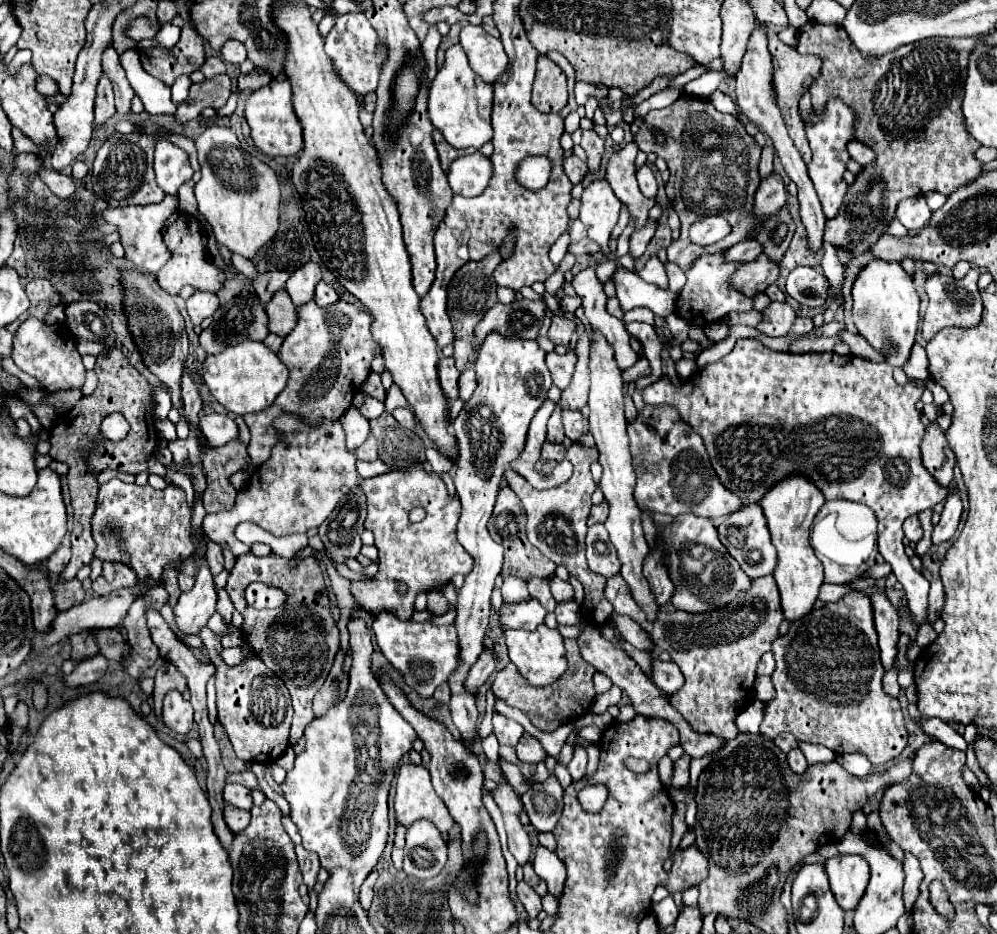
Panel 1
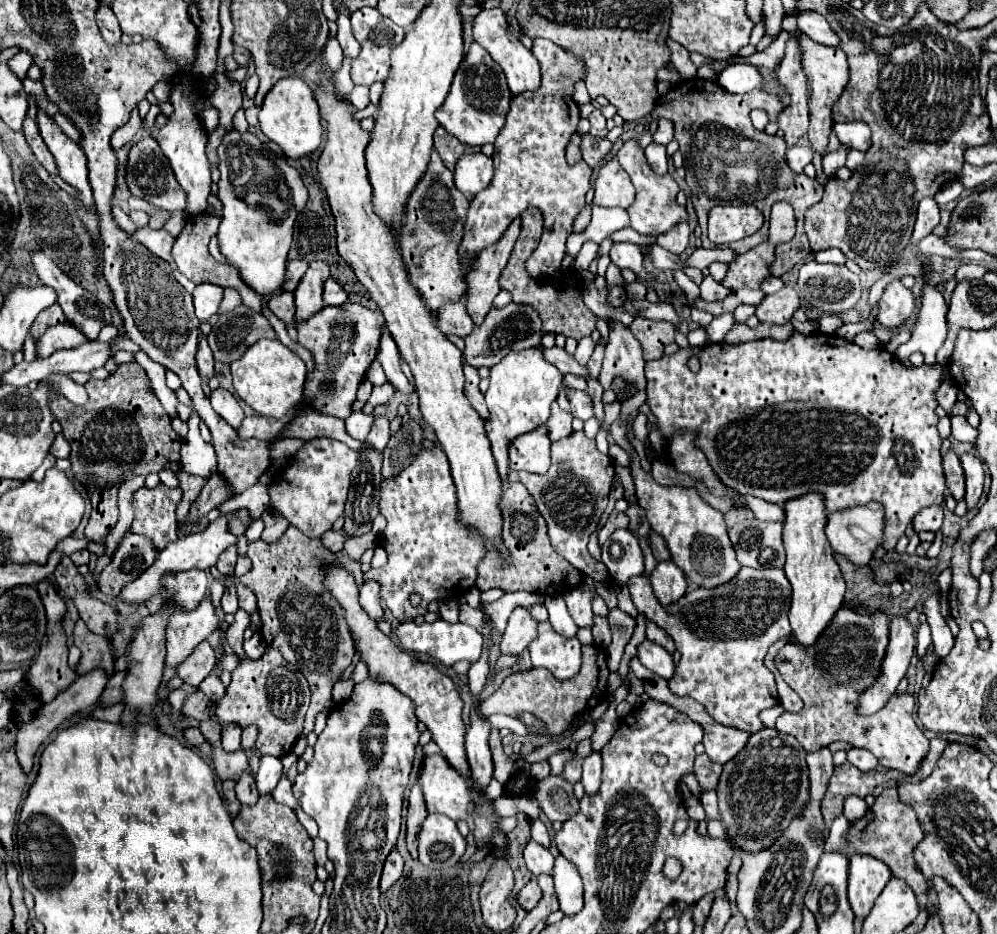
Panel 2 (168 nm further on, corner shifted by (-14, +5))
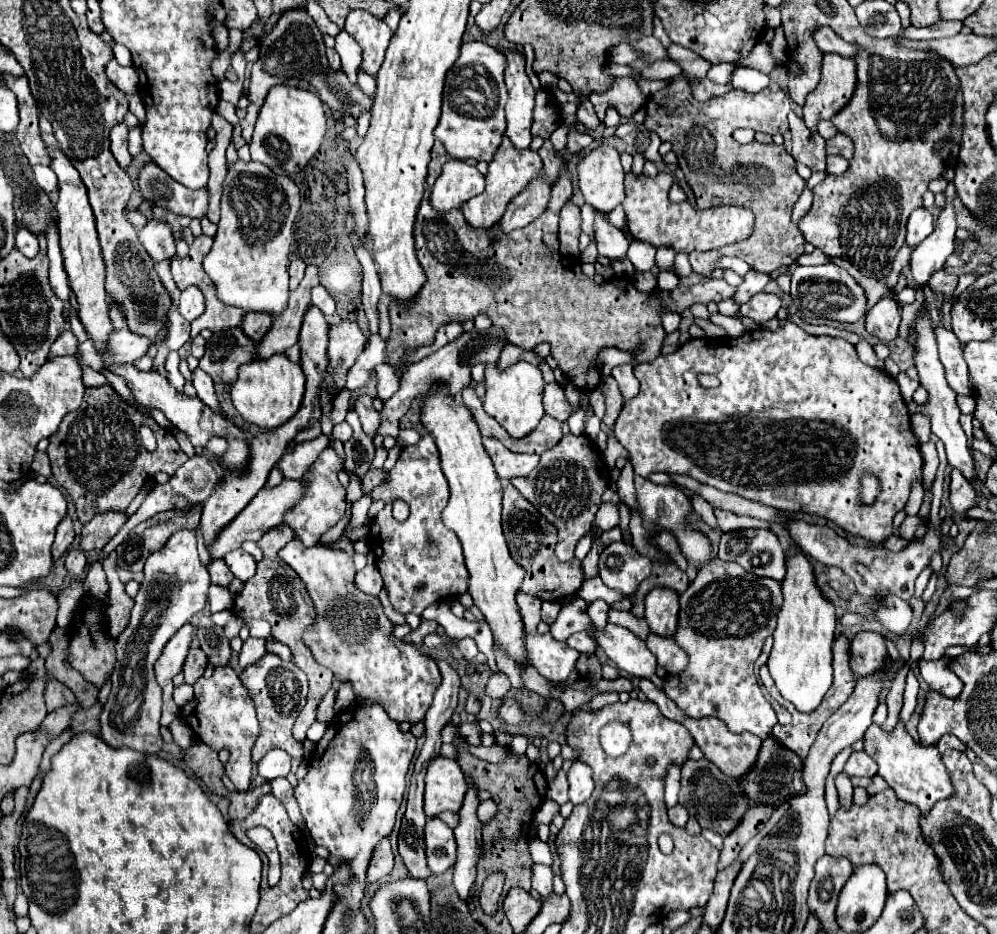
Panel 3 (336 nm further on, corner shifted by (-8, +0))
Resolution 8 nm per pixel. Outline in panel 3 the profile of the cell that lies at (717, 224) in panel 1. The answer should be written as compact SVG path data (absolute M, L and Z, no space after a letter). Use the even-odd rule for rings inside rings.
M633 171L625 173L627 197L621 205L625 209L627 227L633 239L651 243L655 247L667 245L667 247L673 247L675 251L691 253L693 249L709 251L709 249L717 249L737 241L745 241L753 233L755 215L751 209L737 207L737 205L719 205L707 211L699 211L689 205L689 213L685 213L681 211L683 205L671 207L667 197L671 185L673 185L673 177L669 173L659 173L657 177L647 177L643 173L635 175Z

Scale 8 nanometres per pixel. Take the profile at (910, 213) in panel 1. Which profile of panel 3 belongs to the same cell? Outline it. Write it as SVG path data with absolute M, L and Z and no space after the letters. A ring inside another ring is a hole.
M925 207L915 209L907 221L907 245L917 247L925 237L931 235L933 227L935 227L933 215Z

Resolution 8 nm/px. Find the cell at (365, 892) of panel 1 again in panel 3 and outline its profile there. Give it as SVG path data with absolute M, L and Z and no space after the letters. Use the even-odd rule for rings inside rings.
M383 839L375 851L373 851L373 857L371 857L371 865L367 869L367 881L371 883L377 883L379 879L383 879L385 875L389 875L393 871L393 865L395 865L395 857L391 853L391 845L389 845L389 839Z

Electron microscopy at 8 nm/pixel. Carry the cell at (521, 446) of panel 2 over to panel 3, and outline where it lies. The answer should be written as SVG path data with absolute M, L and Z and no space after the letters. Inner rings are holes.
M483 439L483 445L495 465L495 471L499 475L499 479L513 479L513 477L525 477L529 475L537 463L539 463L539 455L531 455L531 453L513 453L509 449L505 449L499 441L495 439Z

